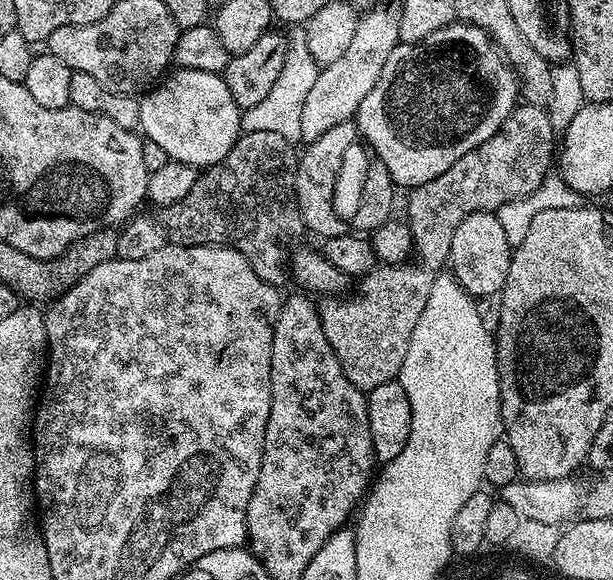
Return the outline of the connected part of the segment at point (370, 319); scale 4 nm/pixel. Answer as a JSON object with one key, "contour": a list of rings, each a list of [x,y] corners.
{"contour":[[[520,103],[493,138],[469,150],[469,154],[461,154],[461,158],[457,158],[445,174],[437,174],[433,182],[425,182],[406,193],[405,222],[415,243],[413,256],[416,261],[419,259],[419,264],[376,266],[358,281],[355,296],[335,294],[318,305],[321,330],[325,330],[325,338],[329,338],[333,354],[337,354],[345,378],[349,378],[353,386],[368,394],[381,383],[398,377],[409,350],[409,338],[413,338],[413,326],[417,326],[417,318],[421,318],[421,310],[425,310],[425,302],[429,302],[429,290],[442,269],[439,267],[451,259],[457,226],[461,226],[469,214],[495,212],[505,202],[533,194],[552,171],[557,156],[556,140],[557,130],[546,107]]]}

